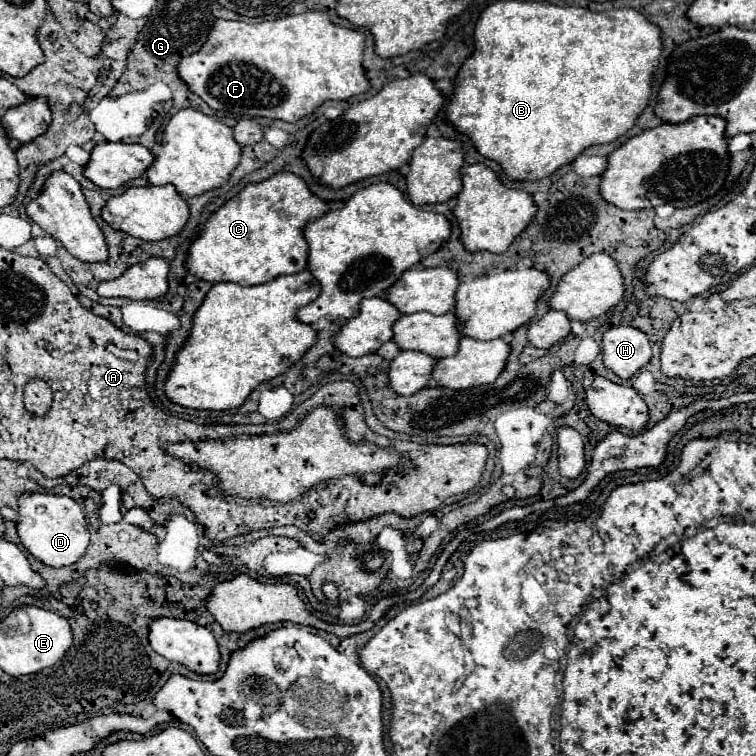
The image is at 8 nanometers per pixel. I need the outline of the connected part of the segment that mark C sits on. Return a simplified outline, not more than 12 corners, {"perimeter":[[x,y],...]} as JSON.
{"perimeter":[[293,172],[249,184],[207,220],[187,270],[265,284],[307,268],[329,210]]}

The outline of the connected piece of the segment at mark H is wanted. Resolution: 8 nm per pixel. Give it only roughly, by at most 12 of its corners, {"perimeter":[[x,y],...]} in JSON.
{"perimeter":[[633,326],[603,334],[603,364],[631,378],[651,360],[649,338]]}

